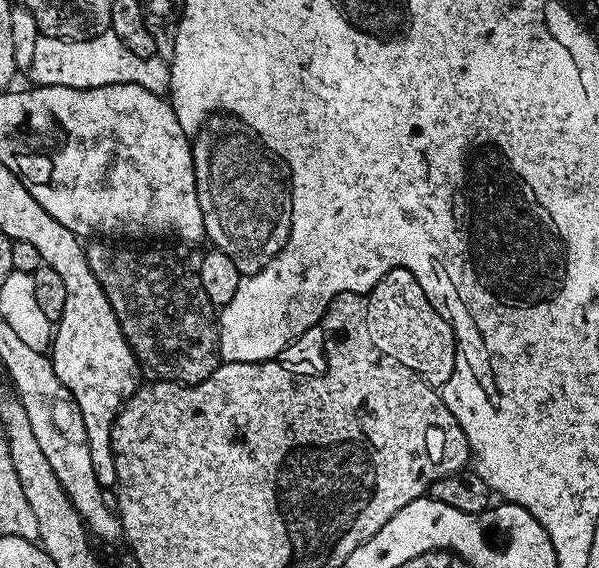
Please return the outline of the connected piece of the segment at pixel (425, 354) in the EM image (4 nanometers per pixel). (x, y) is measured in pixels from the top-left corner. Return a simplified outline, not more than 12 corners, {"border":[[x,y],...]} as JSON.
{"border":[[404,272],[367,294],[378,353],[451,379],[453,328]]}

